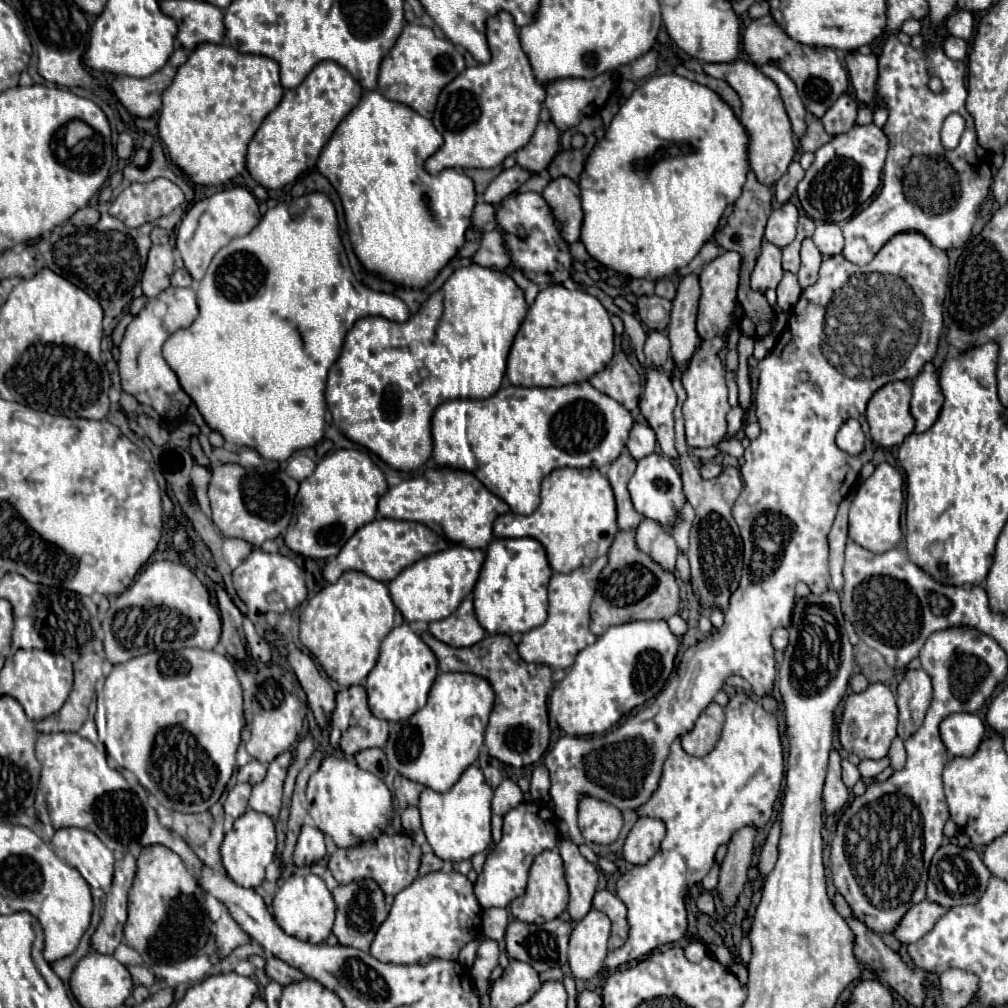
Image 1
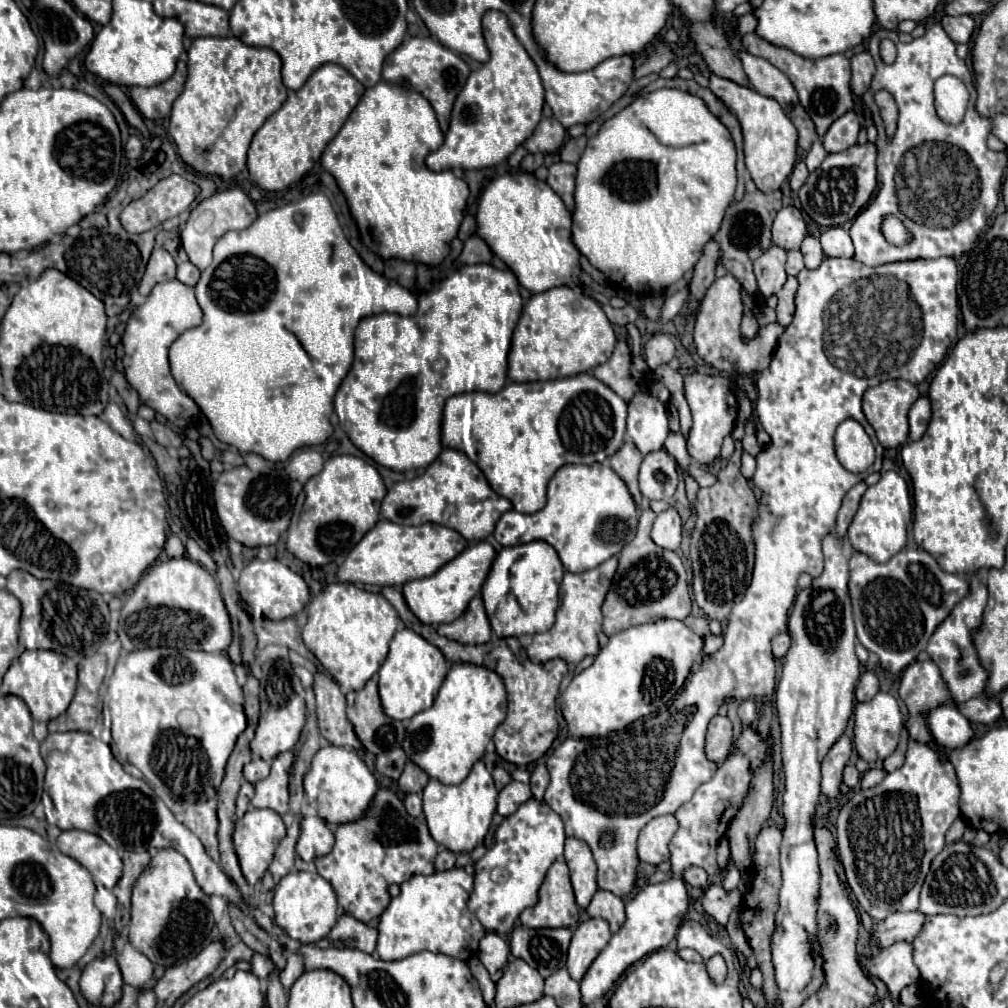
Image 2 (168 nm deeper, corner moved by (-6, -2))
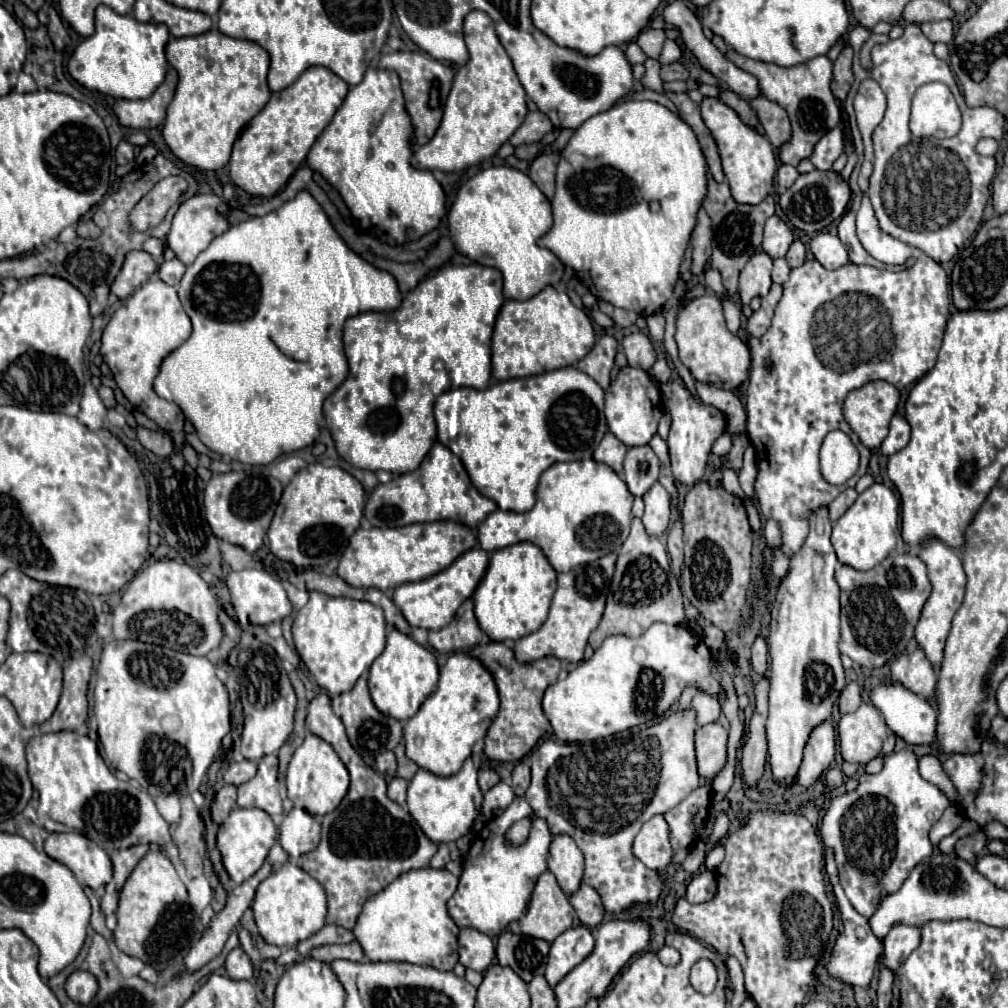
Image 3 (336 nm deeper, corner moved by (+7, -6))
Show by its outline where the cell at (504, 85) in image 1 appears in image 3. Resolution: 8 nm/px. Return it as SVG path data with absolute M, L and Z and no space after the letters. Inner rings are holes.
M470 11L466 15L464 41L470 51L470 59L454 77L436 135L426 143L426 147L416 149L412 155L412 165L416 169L440 169L452 173L480 165L496 155L500 145L510 139L528 113L524 87L518 81L506 49L498 41L492 19L484 11Z

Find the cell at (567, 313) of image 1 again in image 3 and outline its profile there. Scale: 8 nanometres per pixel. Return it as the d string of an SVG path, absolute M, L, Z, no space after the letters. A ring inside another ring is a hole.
M546 287L526 301L506 301L492 335L492 377L508 381L572 367L590 353L594 341L594 327L588 315L554 287Z

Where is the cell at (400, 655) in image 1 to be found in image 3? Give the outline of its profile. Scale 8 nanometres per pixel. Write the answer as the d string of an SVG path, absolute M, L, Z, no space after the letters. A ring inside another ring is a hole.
M396 629L390 631L386 639L386 649L372 663L370 677L368 677L368 689L376 709L388 717L406 721L420 709L424 699L430 693L434 693L436 683L438 683L438 665L432 651L420 647L412 637Z

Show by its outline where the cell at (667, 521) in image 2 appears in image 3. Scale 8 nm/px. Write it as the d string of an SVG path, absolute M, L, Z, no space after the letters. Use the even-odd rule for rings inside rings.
M654 483L654 487L644 495L644 515L642 523L646 527L646 533L652 537L662 537L670 523L670 497L666 489L660 483Z

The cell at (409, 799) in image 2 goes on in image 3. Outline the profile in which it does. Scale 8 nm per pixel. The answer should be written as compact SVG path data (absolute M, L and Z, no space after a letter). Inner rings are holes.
M394 777L394 779L388 783L388 797L390 797L392 801L396 801L398 805L406 805L406 789L408 789L408 781Z

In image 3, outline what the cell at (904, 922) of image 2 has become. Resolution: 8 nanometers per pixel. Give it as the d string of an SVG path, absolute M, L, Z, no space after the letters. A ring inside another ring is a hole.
M826 849L826 873L830 875L830 881L834 885L834 893L836 893L836 901L838 901L838 907L840 907L840 913L842 913L842 923L844 923L844 933L838 937L834 949L832 949L832 957L830 957L830 963L828 963L828 971L842 979L844 983L850 983L850 985L858 985L862 989L870 989L870 981L874 977L874 971L876 971L876 961L880 957L880 951L882 951L882 939L878 939L872 929L870 929L870 923L866 917L862 917L860 913L854 911L854 907L848 903L840 883L838 883L838 871L836 871L836 863L834 863L834 855L830 849Z

